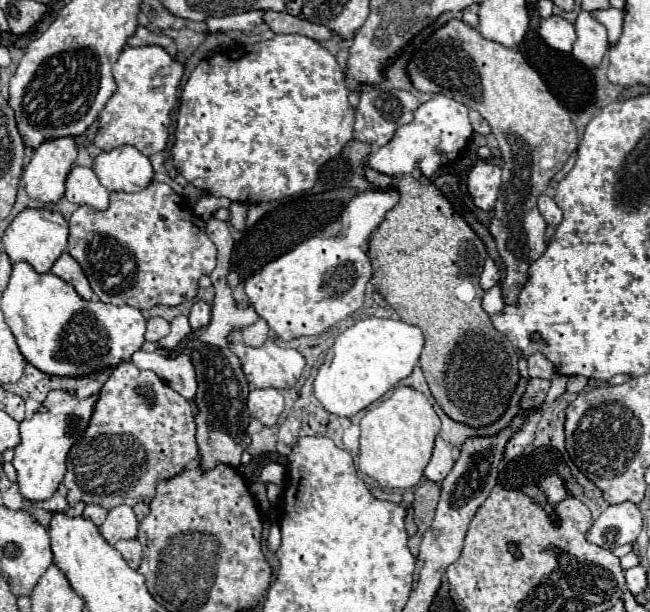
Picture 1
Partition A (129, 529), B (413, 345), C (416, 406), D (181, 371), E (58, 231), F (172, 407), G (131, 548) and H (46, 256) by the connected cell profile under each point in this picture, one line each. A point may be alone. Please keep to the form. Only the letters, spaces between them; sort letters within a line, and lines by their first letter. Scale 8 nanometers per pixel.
A
B
C
D
E H
F
G

